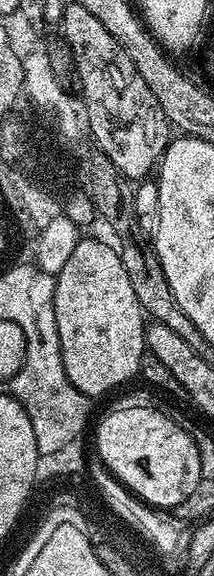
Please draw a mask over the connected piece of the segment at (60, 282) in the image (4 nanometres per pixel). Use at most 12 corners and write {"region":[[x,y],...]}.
{"region":[[120,252],[55,276],[62,365],[95,397],[140,374],[146,314]]}

